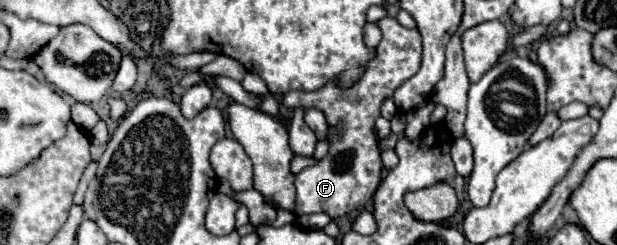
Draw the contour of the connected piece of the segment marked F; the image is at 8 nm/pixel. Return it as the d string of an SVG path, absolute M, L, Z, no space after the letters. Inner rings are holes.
M389 16L381 18L379 22L381 28L385 28L385 36L375 48L375 56L367 62L367 68L363 68L363 76L359 76L351 88L339 88L339 80L331 80L331 84L325 84L315 92L293 90L283 98L289 108L303 106L323 110L329 122L331 146L327 156L319 160L317 166L305 168L301 174L297 174L295 216L325 212L331 218L341 218L353 210L361 210L381 182L383 164L373 126L379 116L381 102L391 96L401 82L417 72L421 60L421 34L417 30L403 28L395 18Z

